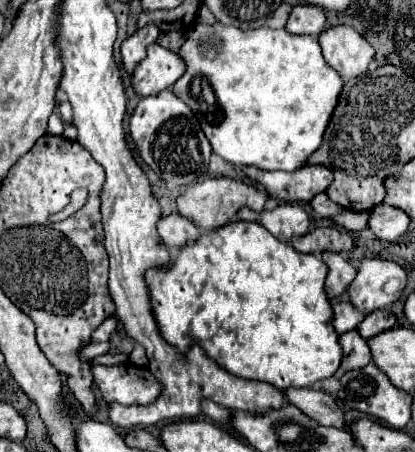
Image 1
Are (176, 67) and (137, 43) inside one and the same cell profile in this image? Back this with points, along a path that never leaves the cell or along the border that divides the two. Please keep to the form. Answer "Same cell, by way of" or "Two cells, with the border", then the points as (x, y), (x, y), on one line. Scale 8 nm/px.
Two cells, with the border (130, 75), (135, 71), (135, 68), (139, 65), (139, 62), (145, 59), (148, 47), (150, 47), (151, 44), (157, 43)

